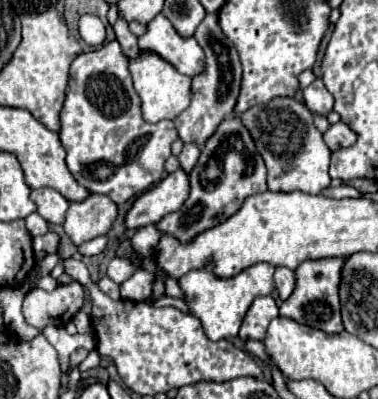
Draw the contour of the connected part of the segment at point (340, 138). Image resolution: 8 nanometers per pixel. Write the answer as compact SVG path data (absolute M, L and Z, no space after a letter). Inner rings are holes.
M340 121L340 123L330 125L330 129L324 133L324 143L328 145L330 151L344 149L344 147L356 143L356 133L352 133L352 129L348 129L348 125L344 125Z

